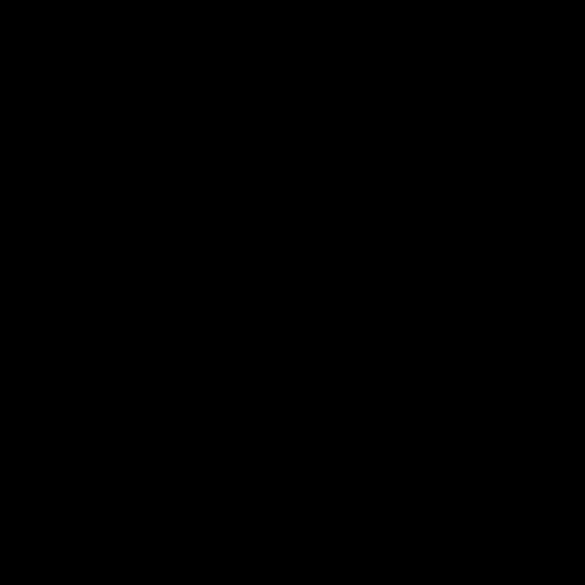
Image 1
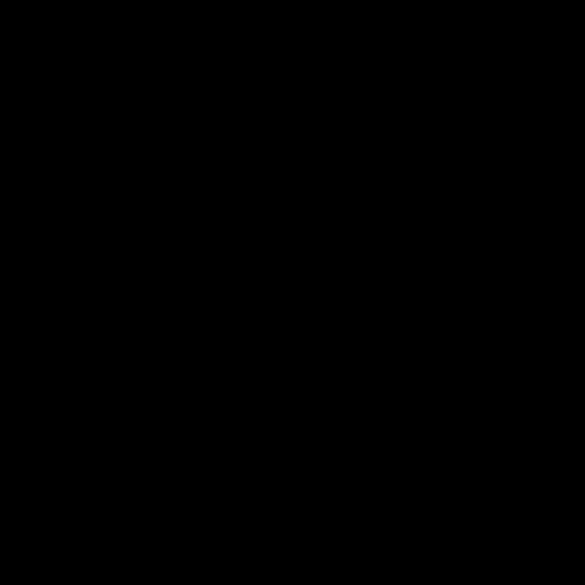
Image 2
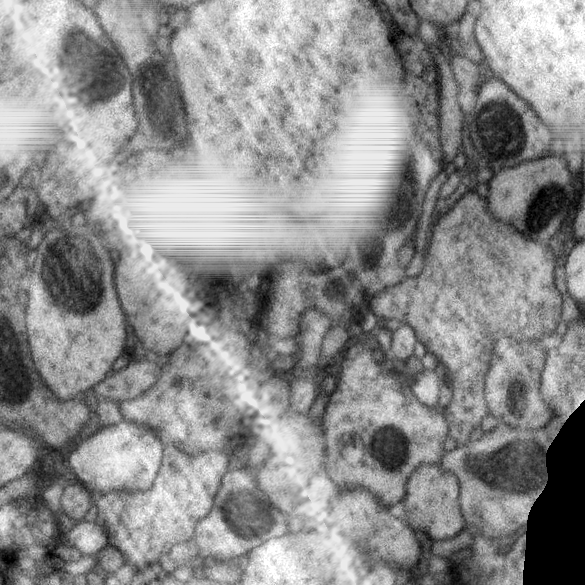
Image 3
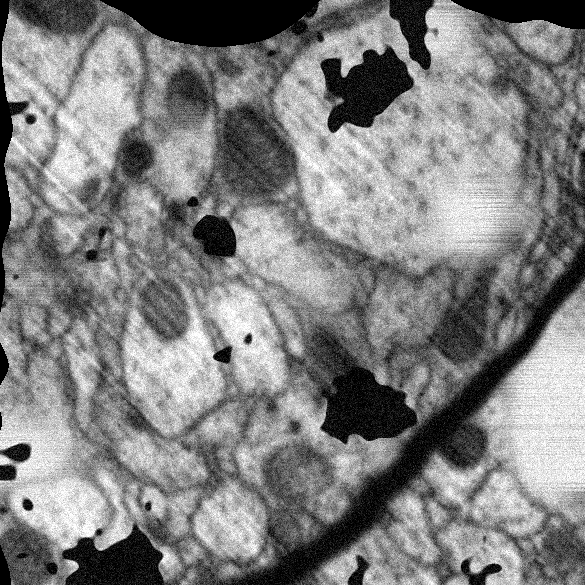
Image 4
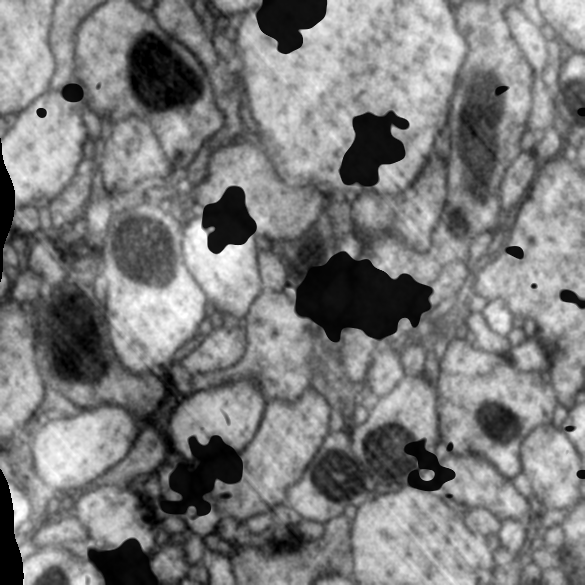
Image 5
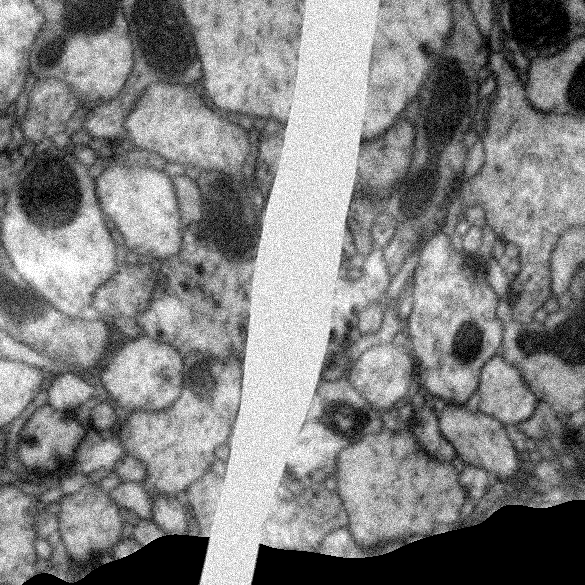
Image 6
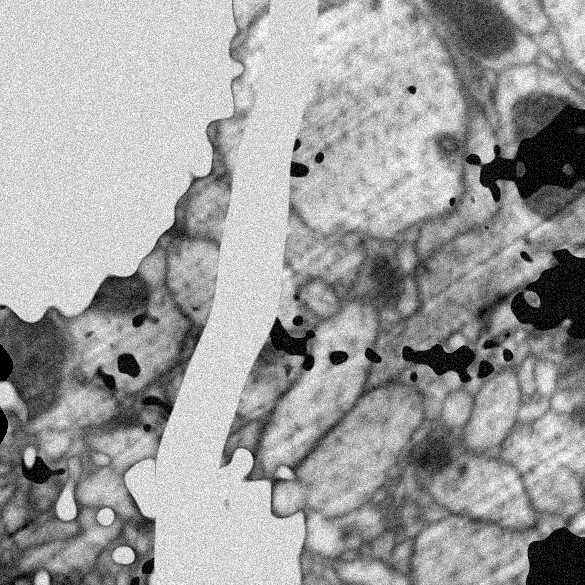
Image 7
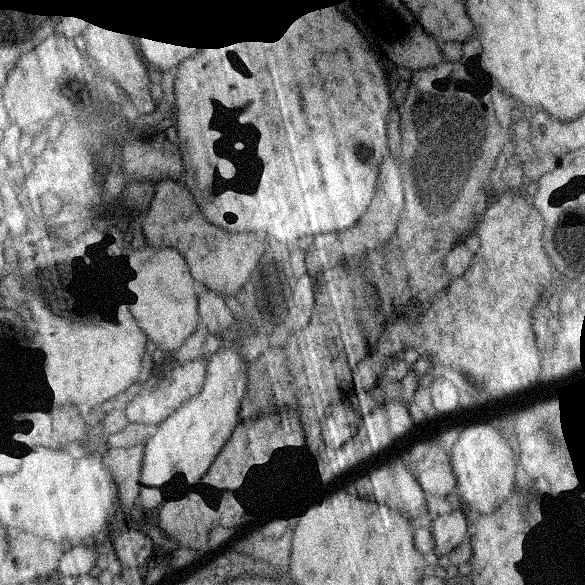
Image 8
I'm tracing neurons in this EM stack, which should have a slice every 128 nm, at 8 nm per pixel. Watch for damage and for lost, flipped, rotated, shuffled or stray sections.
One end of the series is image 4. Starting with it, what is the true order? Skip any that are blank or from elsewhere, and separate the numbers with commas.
4, 6, 3, 5, 8, 7

